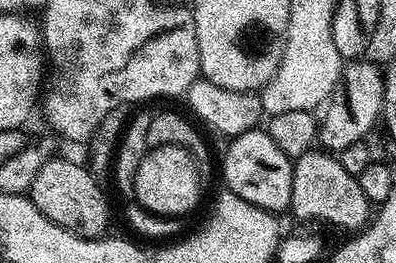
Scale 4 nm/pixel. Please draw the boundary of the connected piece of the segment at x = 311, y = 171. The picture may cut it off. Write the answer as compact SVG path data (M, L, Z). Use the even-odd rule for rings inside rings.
M313 148L293 162L293 196L289 207L303 222L324 222L339 230L358 232L371 221L373 204L361 192L356 175L341 168L338 157L322 148Z

